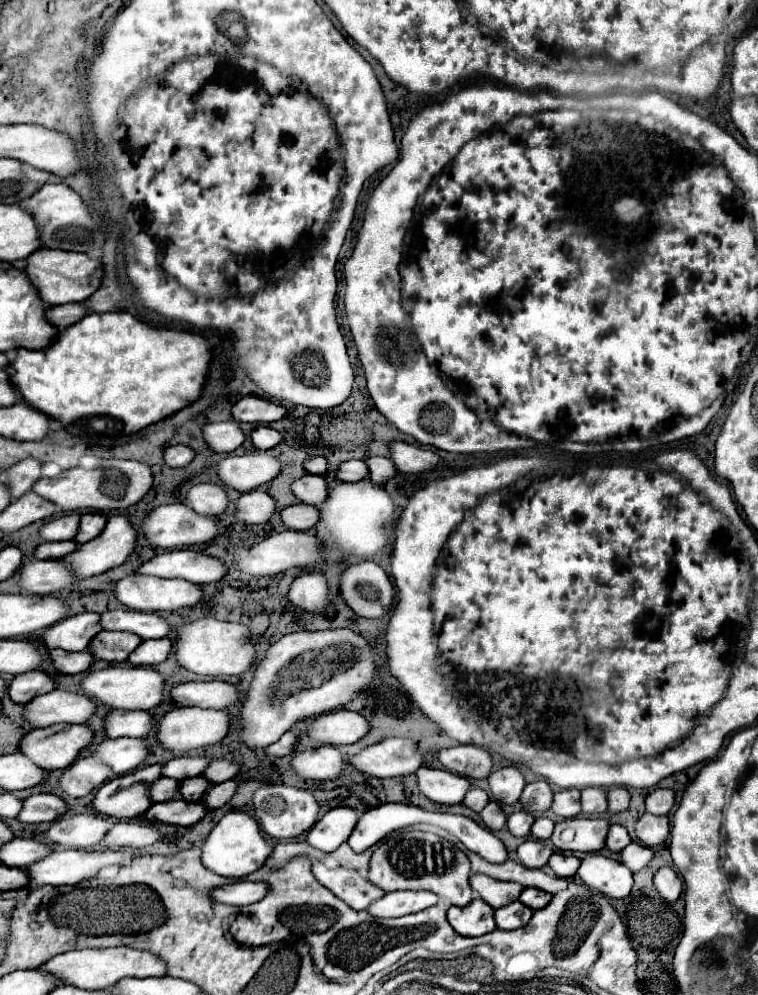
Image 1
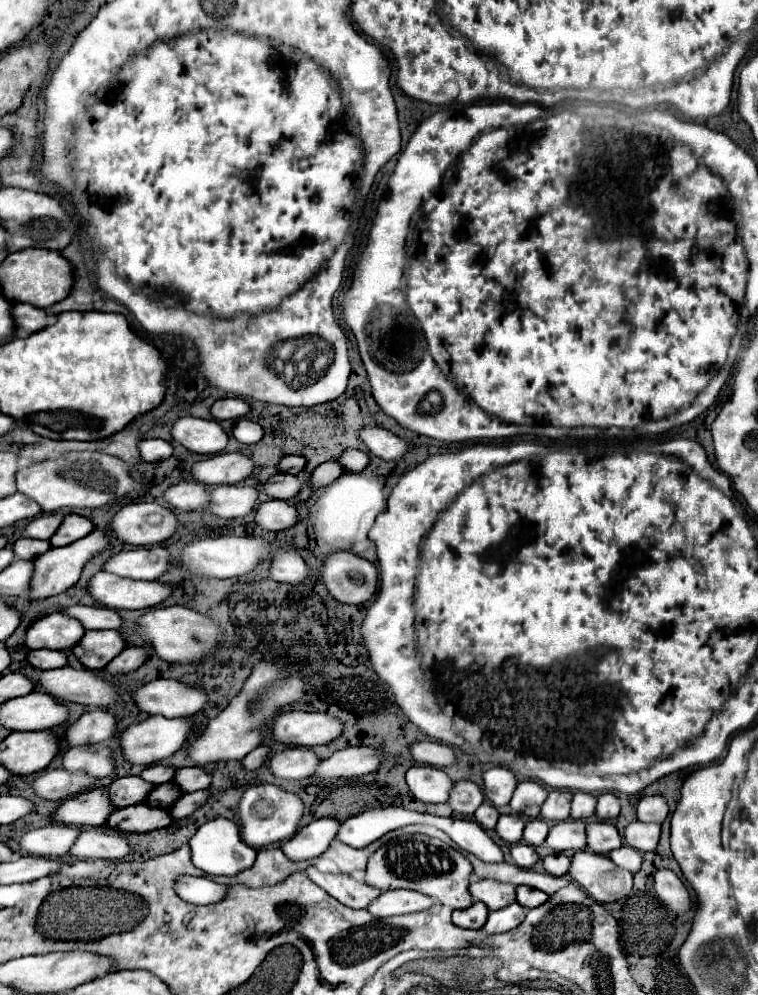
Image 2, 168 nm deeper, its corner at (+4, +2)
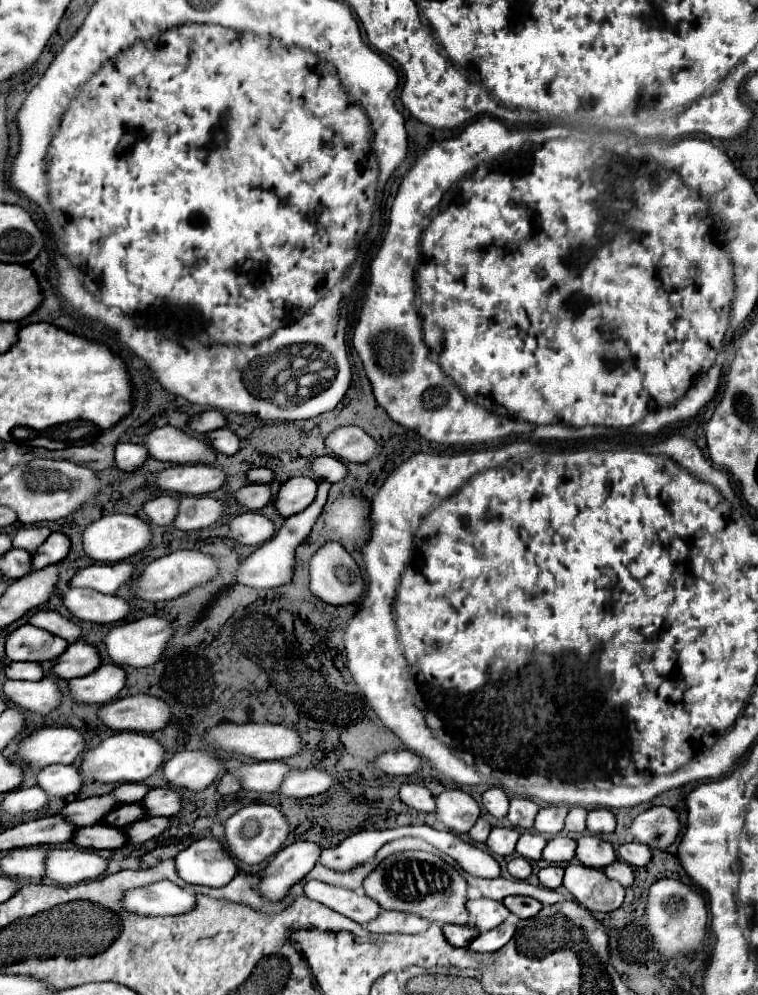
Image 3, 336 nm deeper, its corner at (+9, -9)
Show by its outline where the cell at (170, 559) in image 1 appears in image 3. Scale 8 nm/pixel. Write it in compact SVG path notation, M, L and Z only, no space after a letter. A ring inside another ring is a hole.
M120 561L116 565L88 565L80 569L72 581L70 587L88 587L100 593L116 593L120 587L128 585L134 575L134 565L128 561Z

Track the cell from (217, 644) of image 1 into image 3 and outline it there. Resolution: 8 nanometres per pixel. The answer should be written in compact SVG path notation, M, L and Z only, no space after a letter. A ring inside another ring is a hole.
M142 617L138 621L130 621L130 623L124 623L120 627L114 627L110 629L110 633L106 635L106 649L108 649L108 655L112 657L112 661L116 665L130 665L130 667L150 667L154 663L158 663L168 647L168 641L172 639L176 627L174 623L170 623L168 619L164 617Z

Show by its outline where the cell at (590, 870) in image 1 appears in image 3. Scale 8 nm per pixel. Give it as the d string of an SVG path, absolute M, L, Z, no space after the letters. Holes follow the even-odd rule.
M570 863L562 883L580 905L592 913L610 913L624 901L624 887L608 879L602 869L592 869L582 863Z

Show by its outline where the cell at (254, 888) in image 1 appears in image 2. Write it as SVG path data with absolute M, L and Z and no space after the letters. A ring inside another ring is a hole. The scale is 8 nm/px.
M179 876L175 880L175 886L173 886L175 894L181 900L189 900L189 904L197 904L197 906L205 906L205 904L221 900L221 896L225 896L225 888L227 886L215 884L205 876L201 876L201 878L197 878L197 876Z

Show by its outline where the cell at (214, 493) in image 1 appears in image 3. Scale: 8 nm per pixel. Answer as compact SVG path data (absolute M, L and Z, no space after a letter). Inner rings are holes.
M160 495L144 505L144 511L148 519L154 525L172 525L172 519L176 517L178 497L176 495Z

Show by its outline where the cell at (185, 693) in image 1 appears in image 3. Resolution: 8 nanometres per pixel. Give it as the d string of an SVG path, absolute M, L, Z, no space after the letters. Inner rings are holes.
M134 695L104 705L98 717L114 731L160 731L174 721L174 711L158 697Z

